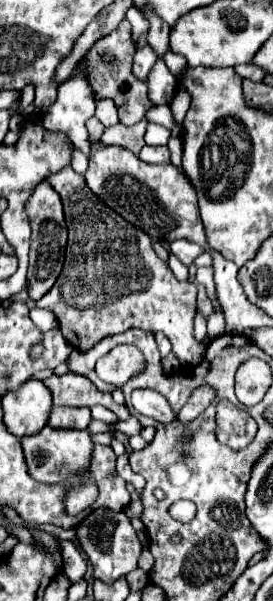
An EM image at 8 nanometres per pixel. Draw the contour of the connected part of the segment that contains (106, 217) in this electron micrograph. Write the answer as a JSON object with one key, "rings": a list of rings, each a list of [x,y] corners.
{"rings":[[[72,167],[50,175],[48,183],[58,191],[64,205],[68,247],[56,287],[38,299],[36,307],[46,307],[56,315],[62,335],[76,349],[86,351],[108,335],[138,327],[148,333],[164,333],[182,367],[198,365],[204,359],[206,345],[200,345],[192,333],[196,285],[178,281],[168,263],[154,253],[152,239],[106,207]]]}

